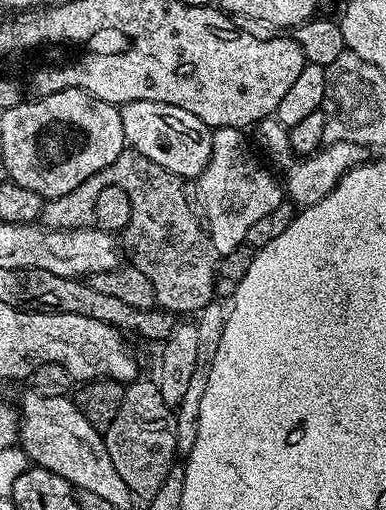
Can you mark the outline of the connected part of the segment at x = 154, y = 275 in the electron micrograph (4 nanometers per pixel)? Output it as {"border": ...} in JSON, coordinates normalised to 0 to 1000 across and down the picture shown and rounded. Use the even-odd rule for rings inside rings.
{"border":[[[319,294],[301,318],[269,325],[269,333],[238,341],[238,349],[207,357],[197,373],[122,390],[109,408],[106,437],[127,449],[155,453],[244,445],[249,386],[259,382],[259,373],[269,373],[269,365],[293,361],[311,365],[342,400],[363,412],[358,443],[329,443],[311,471],[345,496],[342,518],[389,549],[407,602],[448,616],[521,612],[560,580],[554,553],[570,496],[549,482],[526,433],[503,425],[482,394],[482,376],[472,371],[474,355],[425,325],[389,316],[373,302]]]}

